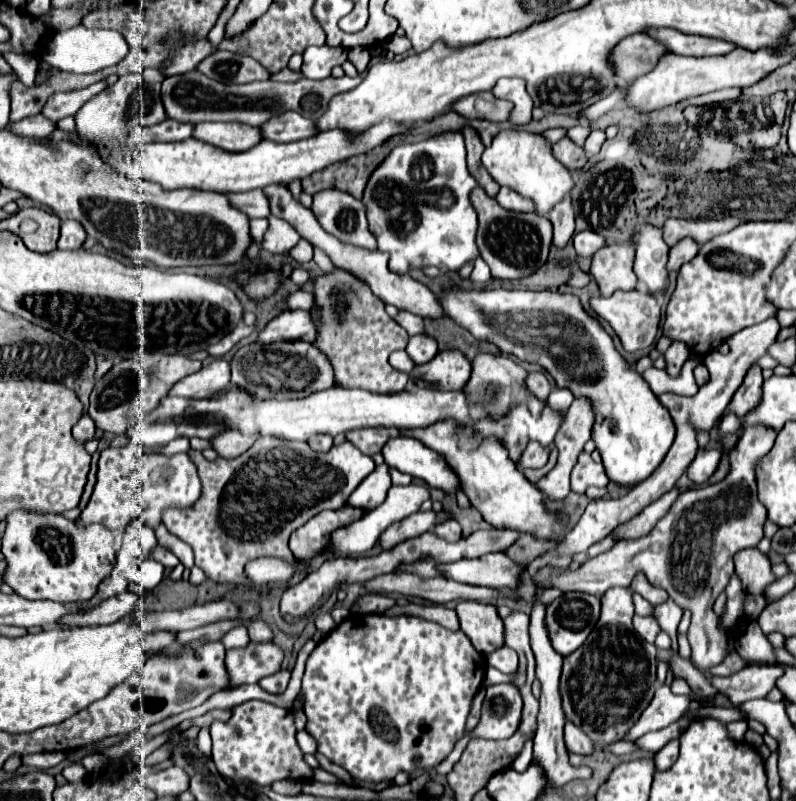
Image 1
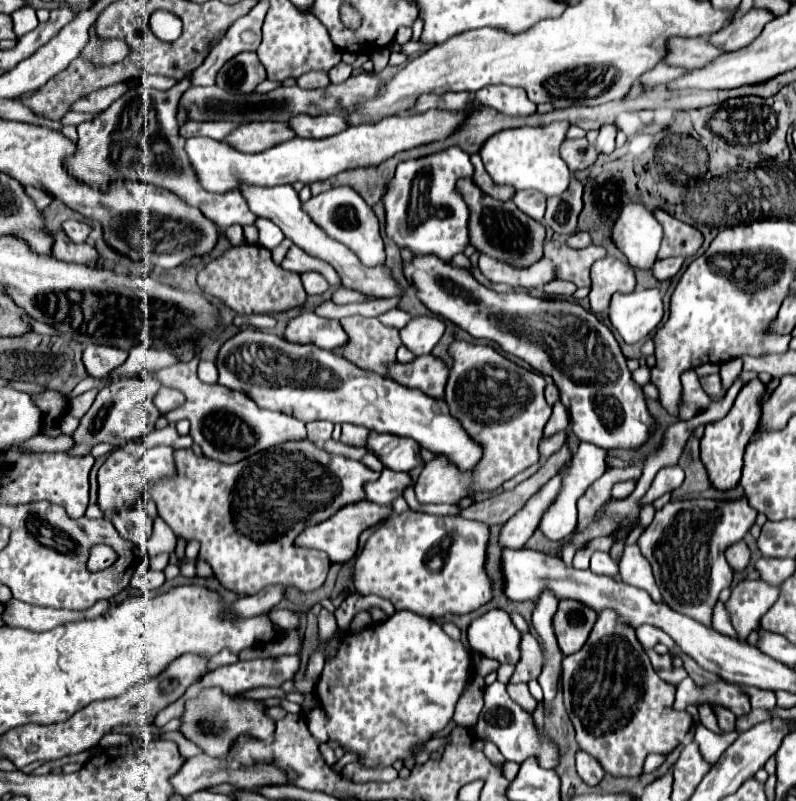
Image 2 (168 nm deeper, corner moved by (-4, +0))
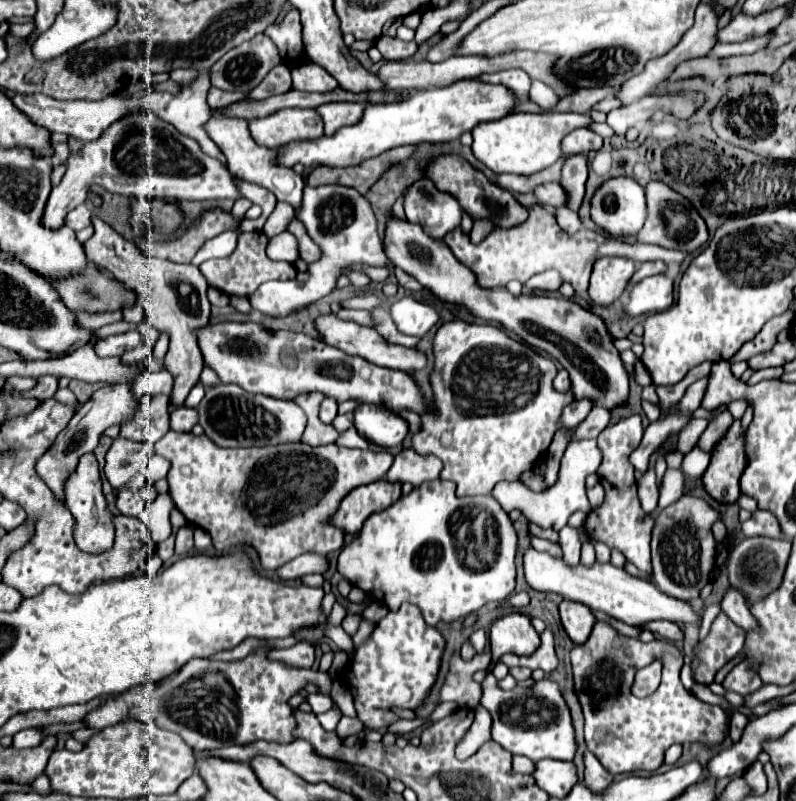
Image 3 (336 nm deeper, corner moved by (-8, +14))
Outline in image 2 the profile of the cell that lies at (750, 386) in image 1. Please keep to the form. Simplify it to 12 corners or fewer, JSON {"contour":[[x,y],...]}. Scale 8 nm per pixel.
{"contour":[[758,378],[726,418],[708,424],[700,458],[712,488],[738,486],[744,448],[760,422]]}

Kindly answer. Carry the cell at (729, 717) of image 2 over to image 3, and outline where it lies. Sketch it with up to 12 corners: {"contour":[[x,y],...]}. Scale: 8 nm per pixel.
{"contour":[[736,710],[730,720],[730,736],[736,740],[742,734],[748,716]]}

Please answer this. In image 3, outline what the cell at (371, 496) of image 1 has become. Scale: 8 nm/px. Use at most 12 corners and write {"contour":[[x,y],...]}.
{"contour":[[412,448],[394,456],[388,482],[436,480],[438,458],[422,458]]}

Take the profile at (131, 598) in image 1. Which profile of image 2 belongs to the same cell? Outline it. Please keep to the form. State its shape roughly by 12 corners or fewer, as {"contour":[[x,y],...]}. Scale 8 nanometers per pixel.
{"contour":[[10,598],[2,622],[42,632],[68,620],[96,618],[110,610],[108,600],[86,612],[40,608]]}

